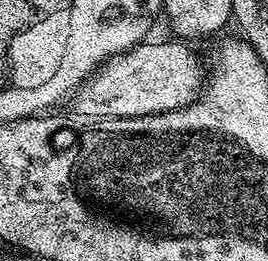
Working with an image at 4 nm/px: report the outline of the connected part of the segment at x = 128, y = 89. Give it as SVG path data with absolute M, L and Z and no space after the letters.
M181 41L151 42L140 42L129 52L107 61L100 71L94 72L91 79L80 86L81 98L77 101L77 109L89 117L85 119L97 119L110 112L108 103L97 98L109 92L113 92L113 105L117 108L114 110L121 111L124 105L129 105L127 113L132 118L183 109L200 98L207 71L206 68L204 71L198 55Z

